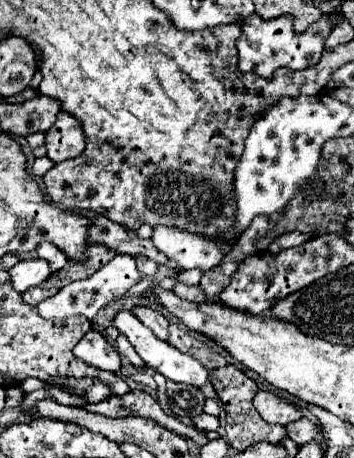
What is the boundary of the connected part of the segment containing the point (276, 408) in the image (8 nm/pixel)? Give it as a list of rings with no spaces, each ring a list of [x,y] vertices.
[[[259,391],[255,395],[255,399],[253,399],[253,405],[259,411],[259,415],[271,425],[287,427],[289,423],[303,417],[303,413],[301,413],[301,409],[297,405],[287,403],[287,401],[279,399],[277,395],[269,393],[269,391]]]

